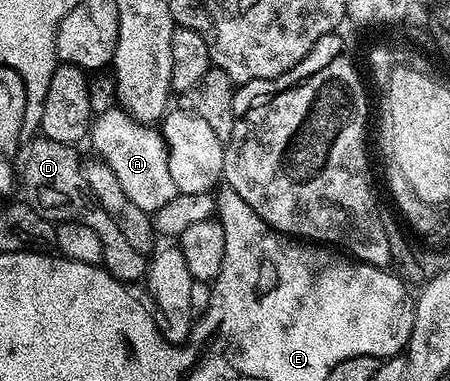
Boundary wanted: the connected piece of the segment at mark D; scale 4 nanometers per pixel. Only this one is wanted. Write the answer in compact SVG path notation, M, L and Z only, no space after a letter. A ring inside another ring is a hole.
M42 135L36 137L28 146L23 146L24 162L18 165L18 189L24 192L23 200L29 207L39 213L49 223L77 221L95 231L100 237L104 259L103 268L118 281L139 282L145 276L146 261L136 250L125 243L124 236L113 225L108 214L99 207L94 207L93 198L84 182L84 170L81 158L76 158L76 149L70 145L54 143Z

